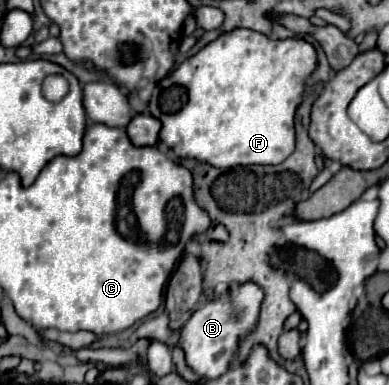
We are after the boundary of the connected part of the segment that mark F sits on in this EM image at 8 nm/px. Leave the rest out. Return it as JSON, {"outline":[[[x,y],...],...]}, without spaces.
{"outline":[[[234,29],[182,61],[162,79],[150,99],[150,113],[162,121],[160,141],[180,159],[196,159],[218,169],[236,165],[276,165],[294,151],[294,111],[302,103],[304,85],[316,67],[316,51],[304,39],[272,41],[250,29]]]}

